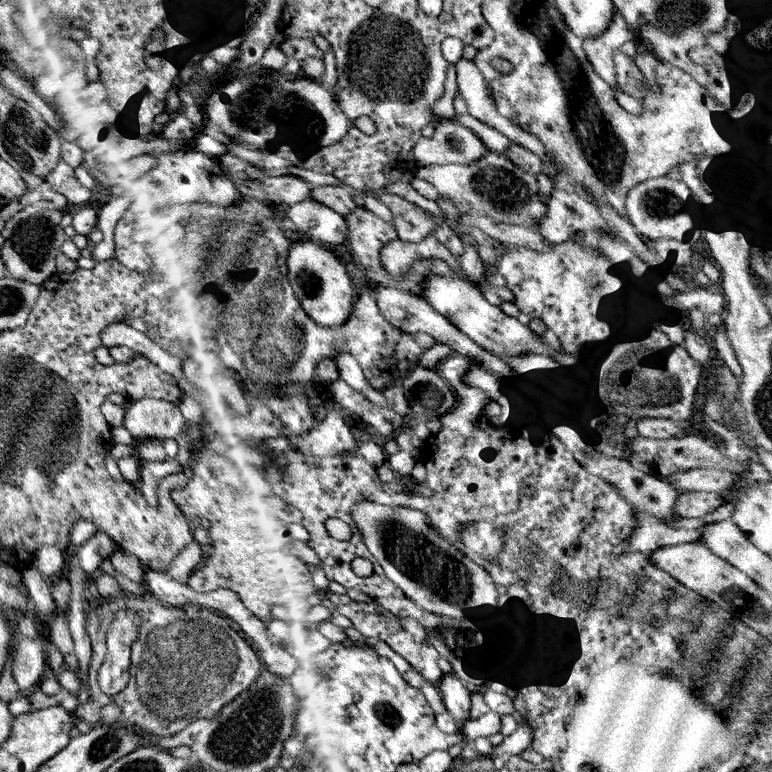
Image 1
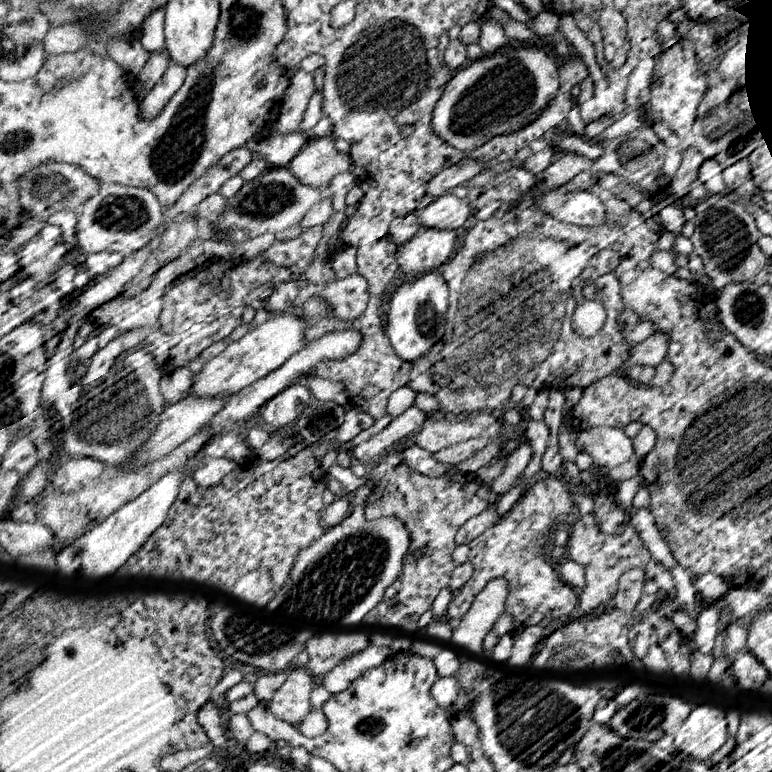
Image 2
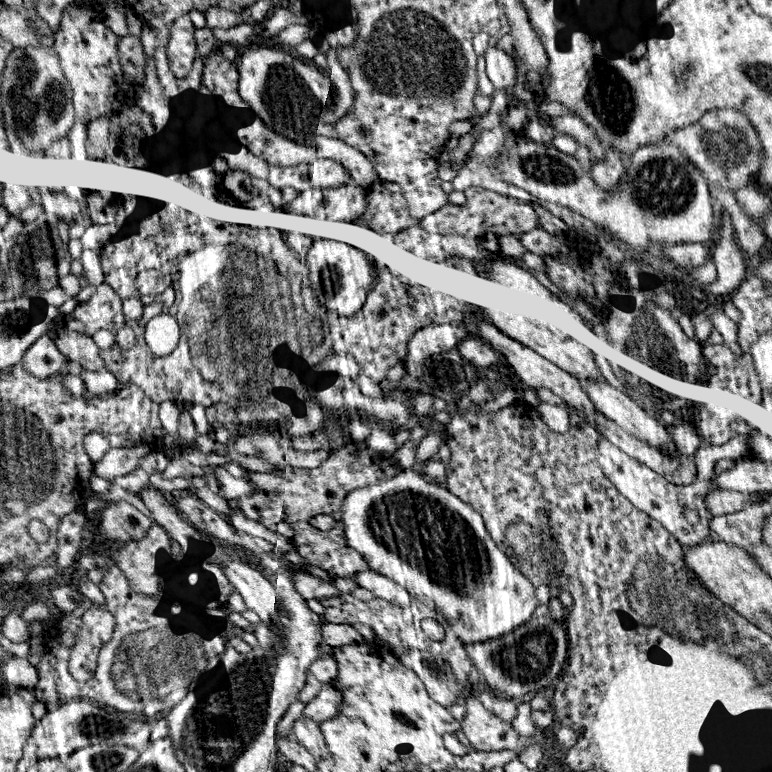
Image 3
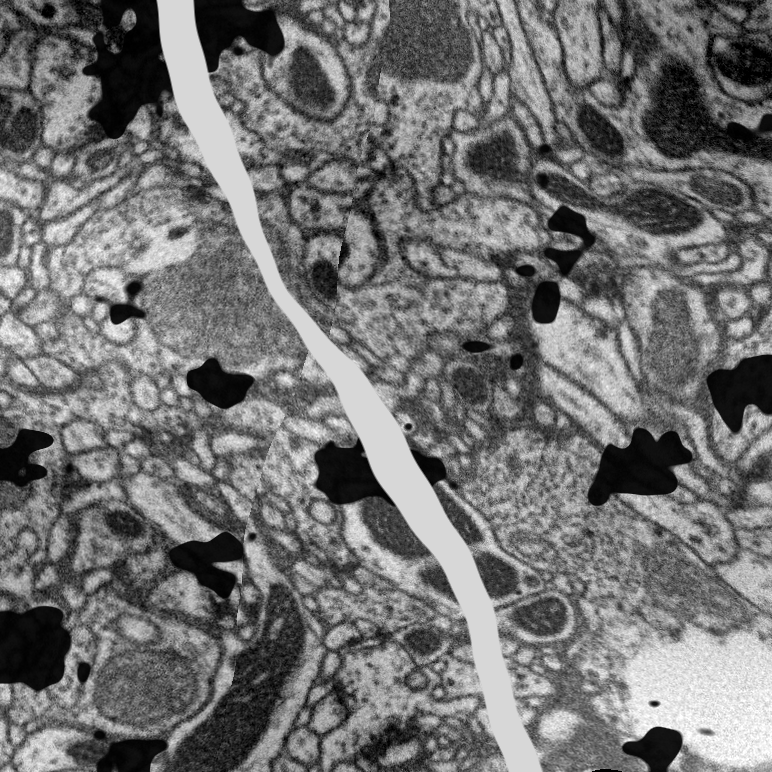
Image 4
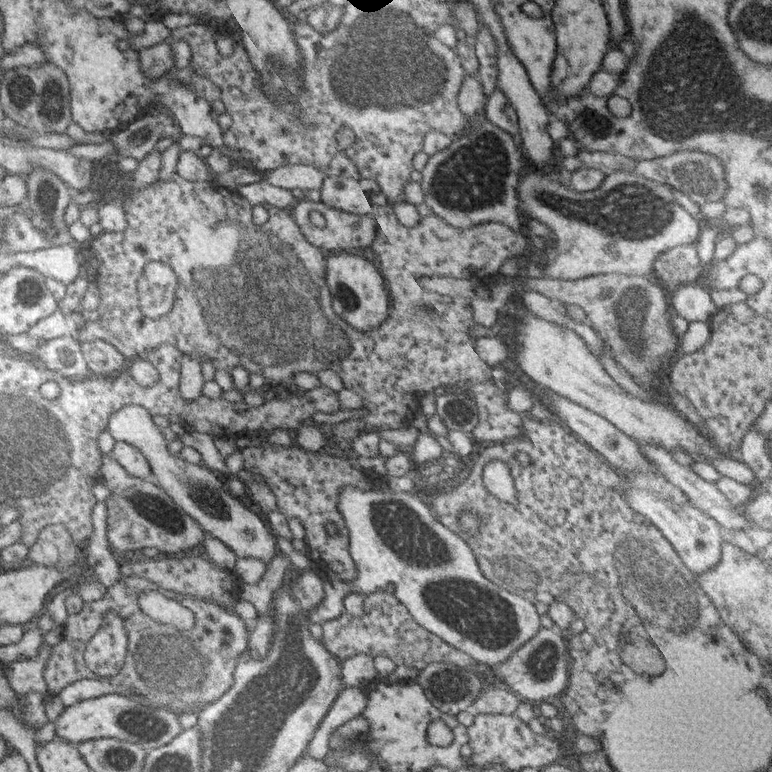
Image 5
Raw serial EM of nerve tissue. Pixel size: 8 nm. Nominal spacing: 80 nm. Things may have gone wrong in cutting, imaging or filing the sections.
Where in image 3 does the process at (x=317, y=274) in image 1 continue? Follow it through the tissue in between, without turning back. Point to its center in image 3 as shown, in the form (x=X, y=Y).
(x=339, y=275)

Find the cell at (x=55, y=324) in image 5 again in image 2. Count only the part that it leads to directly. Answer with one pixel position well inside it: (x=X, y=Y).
(x=652, y=353)

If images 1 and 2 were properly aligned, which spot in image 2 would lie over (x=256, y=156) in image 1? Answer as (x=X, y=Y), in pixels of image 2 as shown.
(x=483, y=176)

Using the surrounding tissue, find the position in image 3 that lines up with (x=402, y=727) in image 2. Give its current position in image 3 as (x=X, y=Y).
(x=363, y=706)

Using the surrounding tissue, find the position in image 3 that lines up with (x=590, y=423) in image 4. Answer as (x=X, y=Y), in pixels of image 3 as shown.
(x=580, y=403)

